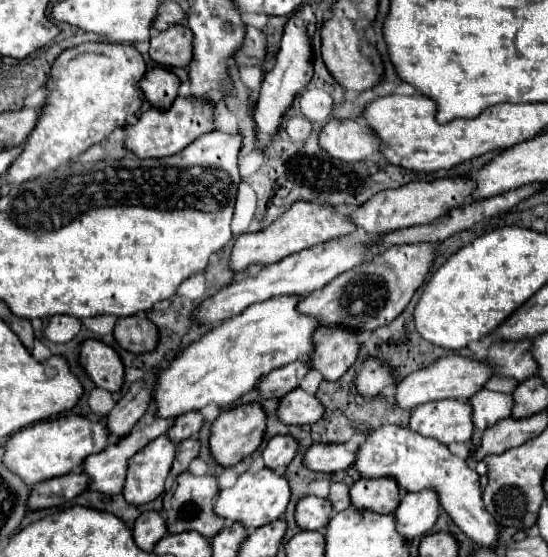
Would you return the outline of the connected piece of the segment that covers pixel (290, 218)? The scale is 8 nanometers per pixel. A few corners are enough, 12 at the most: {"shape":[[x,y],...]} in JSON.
{"shape":[[296,202],[238,236],[230,270],[274,264],[356,226],[328,206]]}

